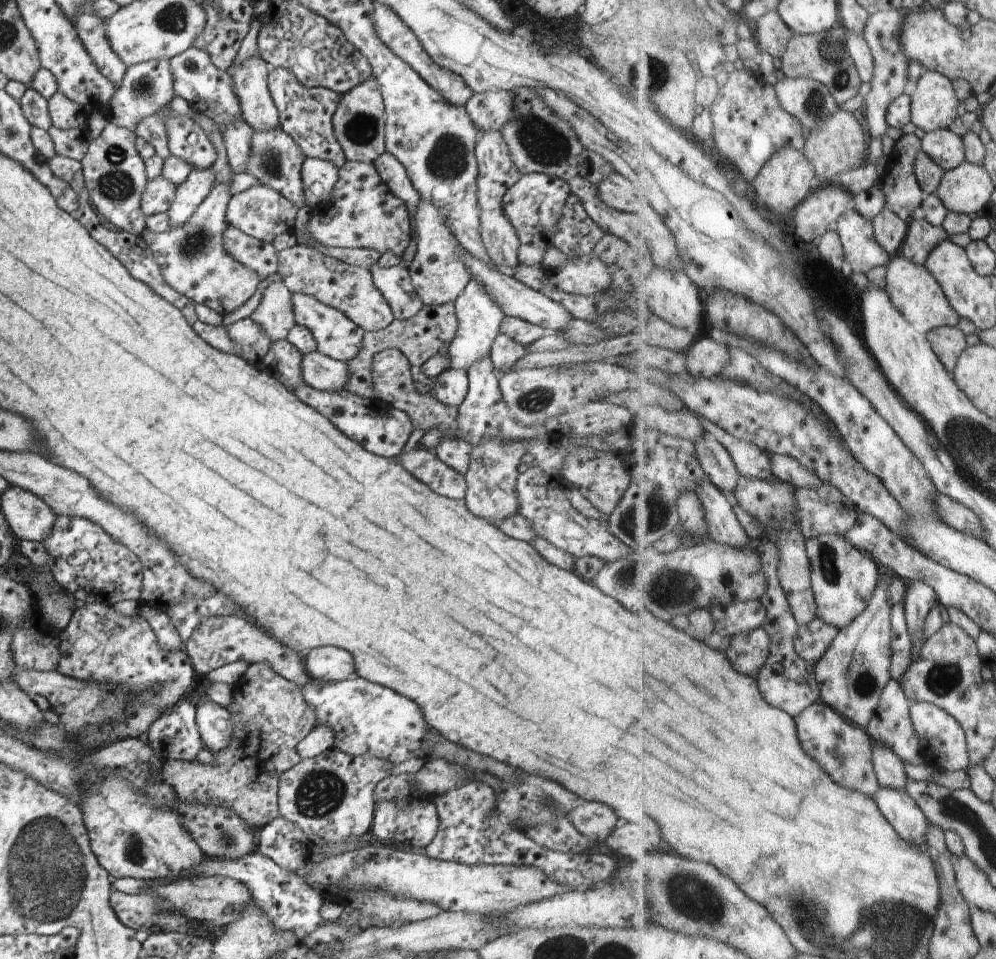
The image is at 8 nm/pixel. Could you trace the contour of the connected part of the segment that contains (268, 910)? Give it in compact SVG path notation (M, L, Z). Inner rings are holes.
M252 851L242 858L210 859L205 857L202 864L196 866L195 877L229 877L238 880L250 890L254 905L262 908L262 912L268 916L276 926L276 930L280 932L292 932L301 942L316 928L326 924L328 920L324 920L322 916L322 904L324 898L315 892L311 886L304 881L297 873L292 873L282 869L275 864L270 858L263 856L258 851Z

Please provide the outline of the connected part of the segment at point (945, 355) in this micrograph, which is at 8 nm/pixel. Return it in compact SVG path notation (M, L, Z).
M944 326L928 333L934 349L950 371L958 369L961 357L969 350L968 334L959 326Z

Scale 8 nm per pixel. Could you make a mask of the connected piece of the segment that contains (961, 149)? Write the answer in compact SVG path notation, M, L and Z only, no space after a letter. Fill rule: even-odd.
M951 129L927 132L923 139L923 151L950 171L967 162L965 138Z

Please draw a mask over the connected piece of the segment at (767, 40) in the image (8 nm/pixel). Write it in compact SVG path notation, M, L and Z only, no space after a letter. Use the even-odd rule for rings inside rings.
M780 11L762 16L757 21L757 32L762 51L783 59L788 53L790 42L798 35Z

